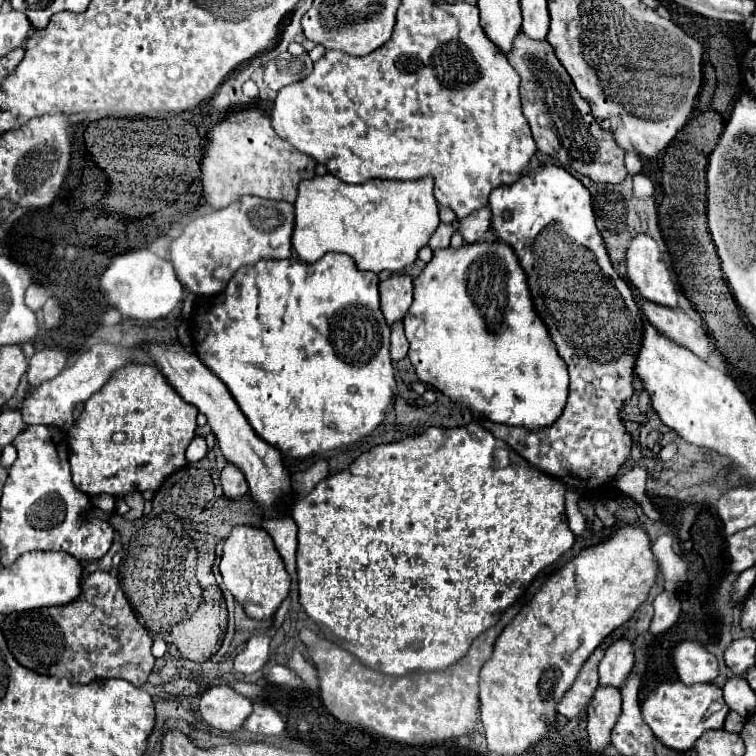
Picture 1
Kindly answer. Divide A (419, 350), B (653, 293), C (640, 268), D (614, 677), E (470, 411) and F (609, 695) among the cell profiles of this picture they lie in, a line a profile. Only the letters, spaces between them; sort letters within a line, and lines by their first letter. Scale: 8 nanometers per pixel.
A E
B C
D
F

